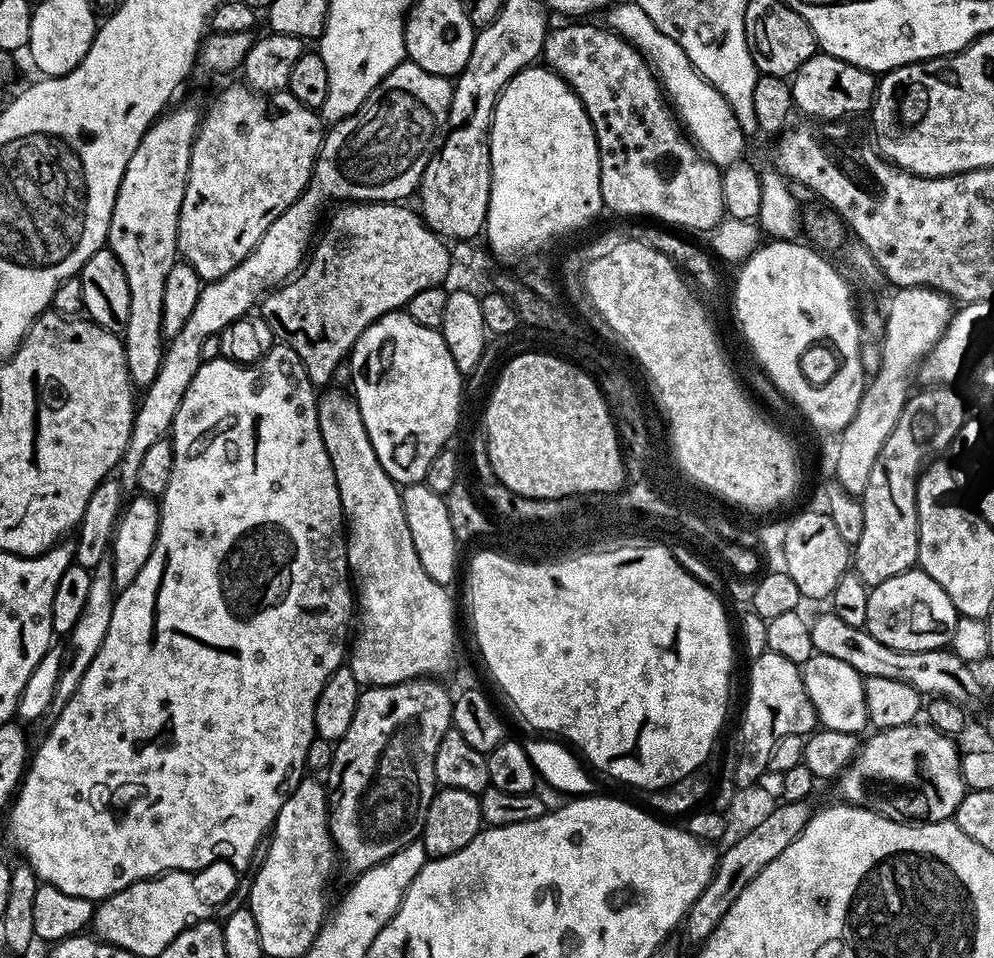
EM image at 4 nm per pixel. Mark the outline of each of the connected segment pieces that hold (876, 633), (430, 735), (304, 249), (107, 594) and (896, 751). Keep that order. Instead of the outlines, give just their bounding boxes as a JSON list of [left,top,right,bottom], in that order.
[[866,570,957,652],[326,678,452,874],[118,62,453,489],[51,558,118,712],[839,722,966,822]]

